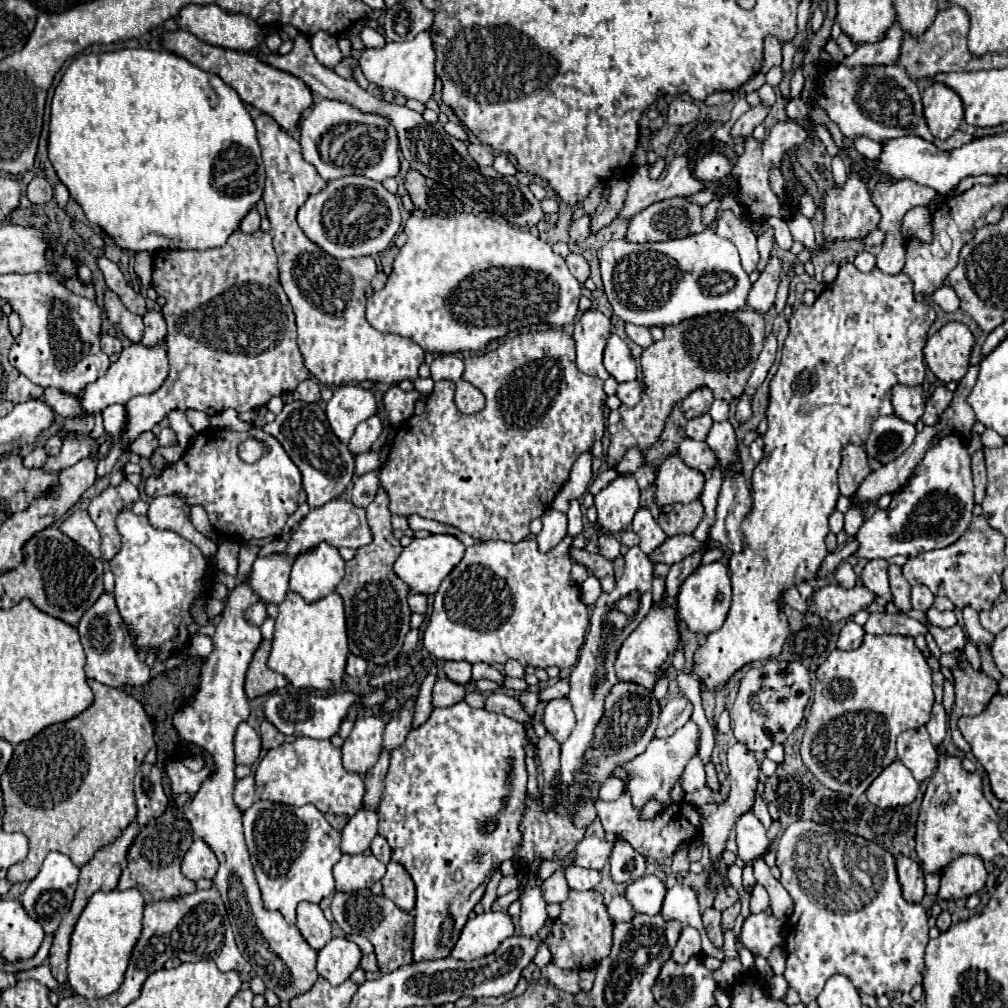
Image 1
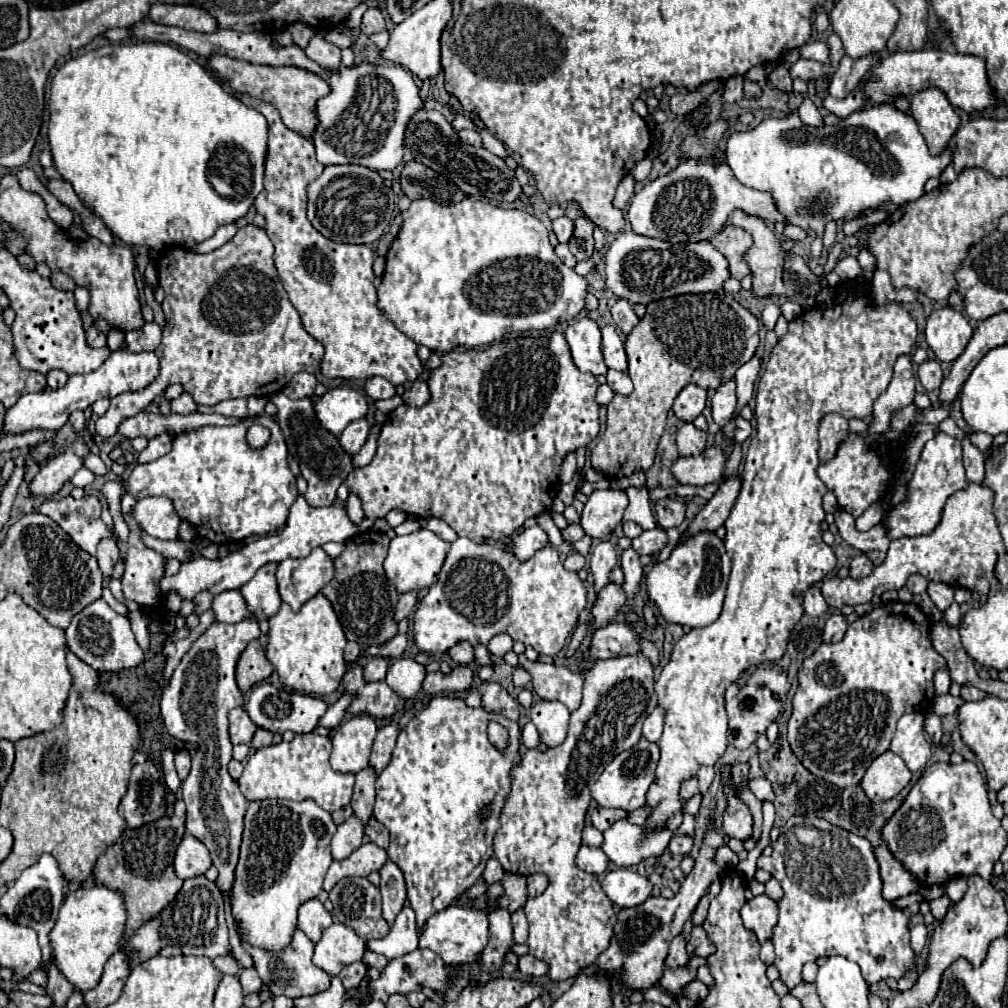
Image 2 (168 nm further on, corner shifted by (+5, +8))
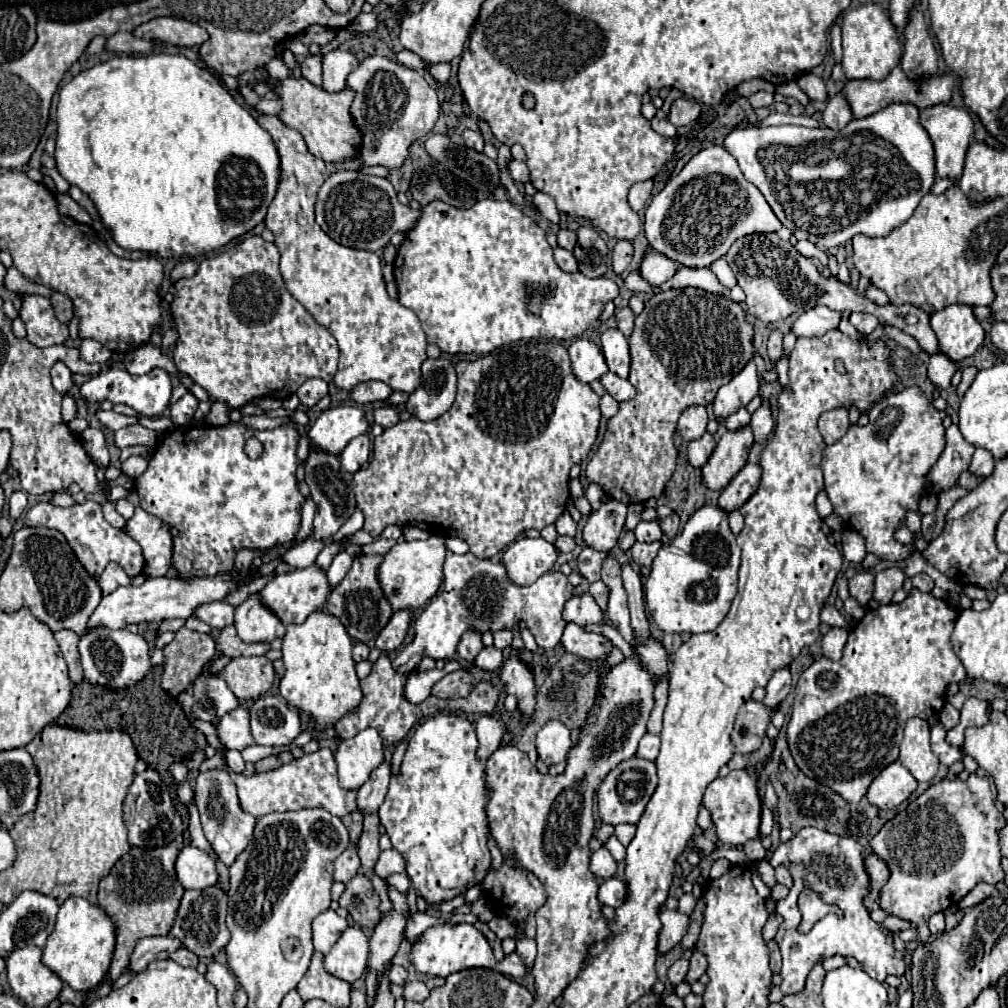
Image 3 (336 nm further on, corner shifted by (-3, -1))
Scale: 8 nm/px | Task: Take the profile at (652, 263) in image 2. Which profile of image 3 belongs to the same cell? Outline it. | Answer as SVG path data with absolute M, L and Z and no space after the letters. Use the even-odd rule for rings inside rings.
M647 253L639 265L639 275L645 277L653 287L659 287L661 283L665 283L669 277L673 277L673 273L679 269L681 265L667 259L661 253Z

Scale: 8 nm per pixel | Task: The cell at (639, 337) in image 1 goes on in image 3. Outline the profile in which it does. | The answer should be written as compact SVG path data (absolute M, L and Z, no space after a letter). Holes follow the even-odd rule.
M629 307L617 309L615 319L617 319L617 329L619 329L619 331L621 331L625 337L629 337L629 335L631 335L631 331L633 331L633 321L635 321L633 311L631 311Z

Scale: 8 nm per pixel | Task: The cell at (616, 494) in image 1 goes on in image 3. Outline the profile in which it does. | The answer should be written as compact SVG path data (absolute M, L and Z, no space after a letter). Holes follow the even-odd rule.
M611 499L593 511L583 527L583 543L595 551L611 551L623 531L627 505Z

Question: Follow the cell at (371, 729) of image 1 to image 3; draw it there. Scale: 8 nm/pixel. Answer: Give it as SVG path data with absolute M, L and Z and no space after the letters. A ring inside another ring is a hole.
M375 729L359 731L355 737L347 741L339 741L335 751L335 761L339 769L339 783L343 789L359 789L371 775L373 769L377 769L383 763L383 739Z

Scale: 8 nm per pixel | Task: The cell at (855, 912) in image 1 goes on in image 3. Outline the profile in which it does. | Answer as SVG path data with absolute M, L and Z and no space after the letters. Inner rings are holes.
M805 827L803 831L795 833L793 839L781 843L769 863L773 867L785 865L795 881L789 895L777 901L777 913L785 919L775 937L783 955L779 987L785 995L803 991L805 979L813 965L823 963L827 957L833 955L855 957L863 965L863 971L877 981L885 981L887 975L901 977L905 973L905 963L901 959L893 959L893 933L887 931L881 923L875 923L869 917L869 909L863 907L863 899L869 891L869 877L863 869L861 845L855 839L839 837L815 827ZM803 887L815 887L815 891L819 891L823 899L827 899L827 903L835 903L841 907L843 917L827 917L807 935L799 933L797 925L801 915L797 907L797 897Z

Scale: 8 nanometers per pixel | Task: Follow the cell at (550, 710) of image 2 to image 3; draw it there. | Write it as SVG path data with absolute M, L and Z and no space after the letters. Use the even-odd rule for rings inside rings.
M549 721L537 733L537 755L545 765L557 765L565 761L571 749L569 729L561 721Z

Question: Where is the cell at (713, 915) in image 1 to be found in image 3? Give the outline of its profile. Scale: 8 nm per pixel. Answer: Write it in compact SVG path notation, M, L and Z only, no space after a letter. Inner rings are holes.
M693 951L693 955L691 955L691 961L689 961L691 965L689 965L689 971L687 971L687 977L685 977L685 981L689 983L689 985L693 985L703 973L705 973L705 969L707 969L707 959L705 959L705 955L703 953L699 953L699 951Z

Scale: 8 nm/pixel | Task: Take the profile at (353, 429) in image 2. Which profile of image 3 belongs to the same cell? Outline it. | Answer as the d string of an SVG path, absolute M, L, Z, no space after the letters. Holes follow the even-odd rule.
M359 435L339 455L341 467L347 473L355 473L355 471L359 471L369 461L369 453L371 453L371 441L369 441L369 437L367 435Z

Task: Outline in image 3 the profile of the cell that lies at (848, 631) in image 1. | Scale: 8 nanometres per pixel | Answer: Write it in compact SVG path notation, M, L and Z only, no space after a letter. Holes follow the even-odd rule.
M831 627L829 633L823 637L823 655L831 661L841 659L845 643L847 643L847 629Z

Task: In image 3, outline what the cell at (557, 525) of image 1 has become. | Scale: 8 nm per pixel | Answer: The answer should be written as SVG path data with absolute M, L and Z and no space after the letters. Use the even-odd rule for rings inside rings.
M543 537L517 539L501 555L501 565L507 569L507 579L519 587L535 583L543 573L551 571L555 561L557 549Z

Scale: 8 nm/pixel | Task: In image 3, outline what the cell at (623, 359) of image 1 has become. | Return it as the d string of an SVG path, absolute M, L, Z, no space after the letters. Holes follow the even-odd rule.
M607 329L601 335L601 351L607 361L609 371L619 377L629 375L629 345L625 335L619 329Z

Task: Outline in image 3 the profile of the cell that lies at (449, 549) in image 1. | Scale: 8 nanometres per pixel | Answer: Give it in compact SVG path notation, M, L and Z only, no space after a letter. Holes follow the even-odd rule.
M431 535L425 541L401 541L395 547L391 547L383 555L383 561L377 569L377 579L393 611L419 609L431 597L435 597L443 581L443 561L445 561L445 539L437 535Z

